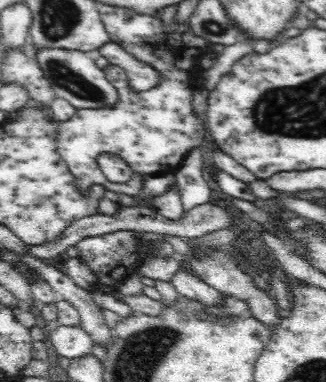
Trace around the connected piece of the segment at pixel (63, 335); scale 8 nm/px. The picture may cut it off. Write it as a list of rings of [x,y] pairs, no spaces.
[[[58,326],[51,331],[50,341],[55,345],[59,355],[68,359],[88,356],[92,351],[93,339],[80,326]]]

